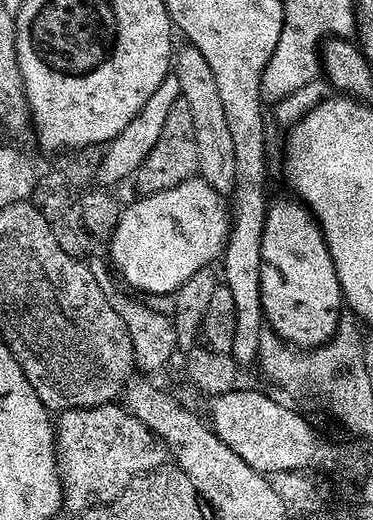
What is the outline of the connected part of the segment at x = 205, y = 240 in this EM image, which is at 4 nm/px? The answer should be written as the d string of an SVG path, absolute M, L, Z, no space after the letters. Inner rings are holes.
M194 178L175 186L175 190L167 190L163 194L141 196L133 205L126 207L121 213L121 220L111 237L113 244L112 267L116 275L121 275L137 292L146 292L149 296L172 297L186 282L190 273L181 272L181 247L197 248L198 256L189 256L185 264L189 270L209 270L213 263L220 261L225 255L225 244L229 241L231 216L221 205L222 193L210 187L206 180Z

